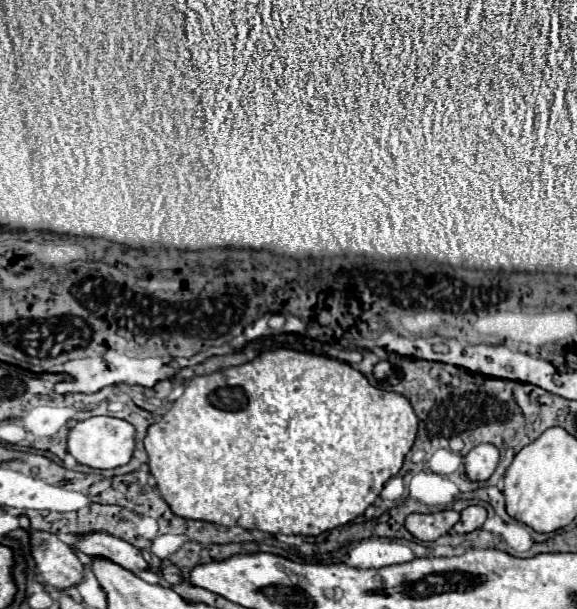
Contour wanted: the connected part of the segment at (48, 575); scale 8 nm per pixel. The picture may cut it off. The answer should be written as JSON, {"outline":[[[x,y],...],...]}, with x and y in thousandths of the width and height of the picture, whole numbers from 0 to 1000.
{"outline":[[[54,872],[54,898],[68,941],[92,964],[120,967],[147,951],[144,924],[95,875]]]}

